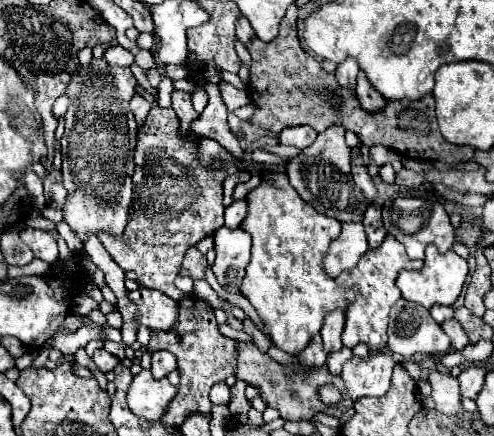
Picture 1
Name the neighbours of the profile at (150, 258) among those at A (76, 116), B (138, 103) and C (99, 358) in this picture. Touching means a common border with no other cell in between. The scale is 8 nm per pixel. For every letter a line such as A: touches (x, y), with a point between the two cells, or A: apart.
A: touches (131, 193)
B: touches (146, 115)
C: apart

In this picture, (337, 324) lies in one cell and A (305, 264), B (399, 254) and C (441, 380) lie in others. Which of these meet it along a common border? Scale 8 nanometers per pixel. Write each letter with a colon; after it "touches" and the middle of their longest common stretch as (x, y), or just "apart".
A: touches (328, 314)
B: touches (343, 328)
C: apart

